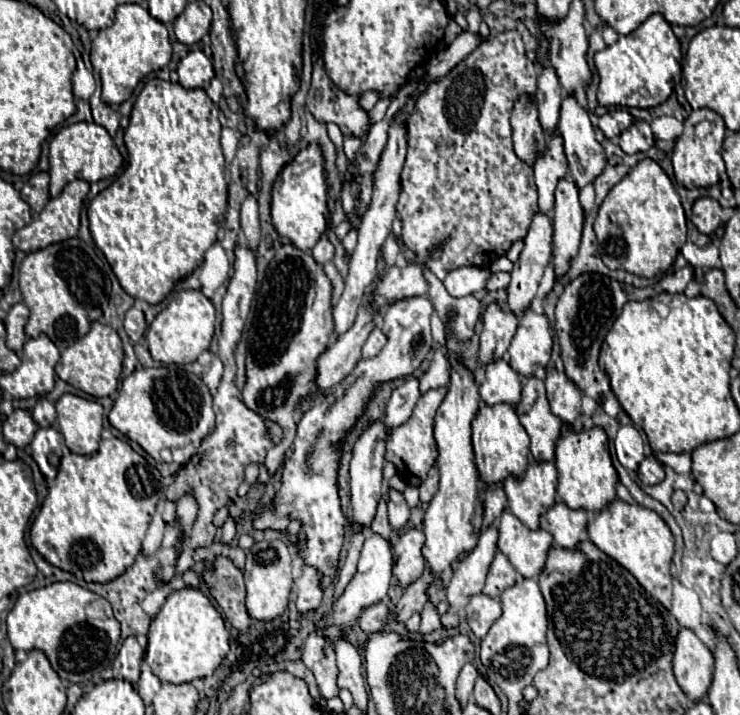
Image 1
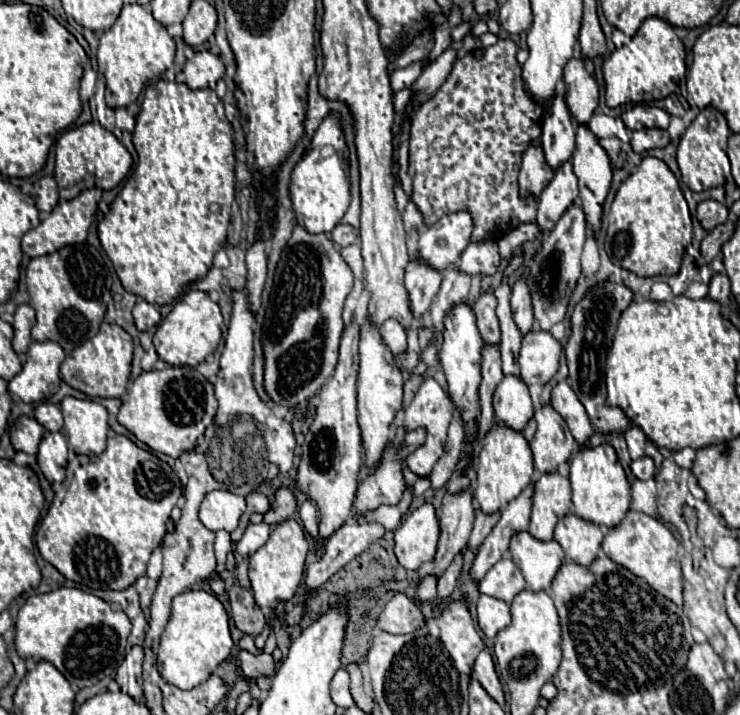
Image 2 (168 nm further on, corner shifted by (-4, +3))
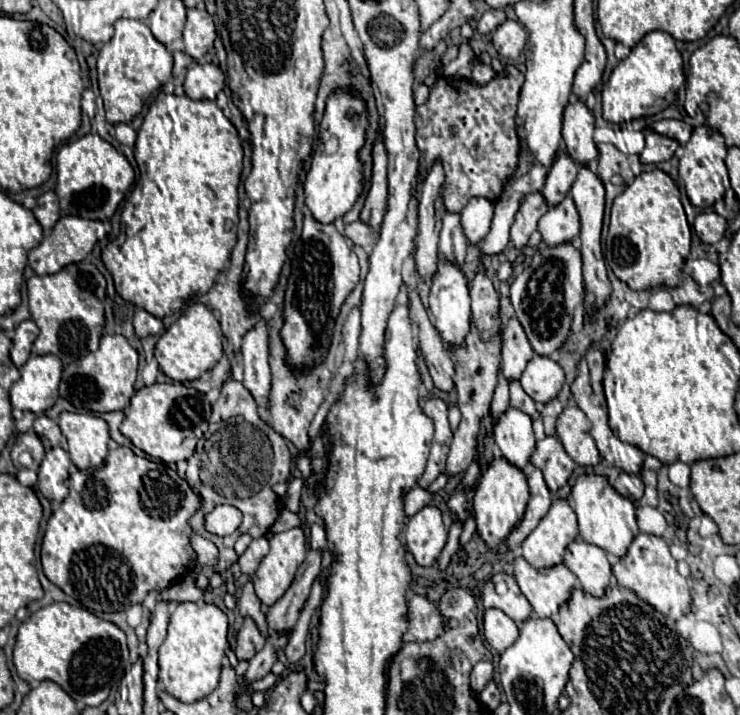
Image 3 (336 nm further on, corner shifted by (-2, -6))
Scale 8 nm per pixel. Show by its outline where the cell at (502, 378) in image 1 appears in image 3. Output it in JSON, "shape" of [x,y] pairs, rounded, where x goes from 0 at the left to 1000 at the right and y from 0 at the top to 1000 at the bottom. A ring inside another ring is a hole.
{"shape":[[[688,569],[669,592],[669,620],[685,645],[709,656],[715,636],[723,628],[718,583],[699,569]]]}

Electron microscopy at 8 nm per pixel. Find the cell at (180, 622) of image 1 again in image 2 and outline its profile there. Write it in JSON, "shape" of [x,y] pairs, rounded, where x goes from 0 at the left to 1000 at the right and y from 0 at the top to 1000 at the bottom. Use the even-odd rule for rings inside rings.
{"shape":[[[255,825],[234,836],[234,856],[215,903],[215,943],[228,957],[258,965],[274,957],[291,934],[309,917],[315,895],[309,887],[309,862],[293,834],[277,825]]]}

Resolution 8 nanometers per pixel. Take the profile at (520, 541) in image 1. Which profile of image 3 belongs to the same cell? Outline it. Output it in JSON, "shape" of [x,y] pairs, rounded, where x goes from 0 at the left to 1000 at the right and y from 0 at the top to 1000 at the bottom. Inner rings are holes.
{"shape":[[[704,776],[693,785],[696,810],[728,863],[745,863],[758,843],[769,838],[769,827],[782,818],[777,804],[753,787],[742,796],[723,796]]]}

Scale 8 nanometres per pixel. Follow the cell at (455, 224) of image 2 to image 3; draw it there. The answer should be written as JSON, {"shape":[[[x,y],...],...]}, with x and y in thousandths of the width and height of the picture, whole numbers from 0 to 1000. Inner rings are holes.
{"shape":[[[642,276],[620,298],[626,312],[626,326],[631,329],[631,340],[647,340],[658,329],[666,306],[666,292],[669,292],[669,284]]]}

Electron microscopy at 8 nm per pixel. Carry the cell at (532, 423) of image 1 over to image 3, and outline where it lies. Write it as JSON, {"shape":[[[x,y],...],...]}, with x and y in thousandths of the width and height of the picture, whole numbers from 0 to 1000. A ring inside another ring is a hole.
{"shape":[[[745,608],[726,617],[715,648],[720,653],[728,653],[728,659],[734,659],[745,692],[753,692],[753,684],[766,676],[777,653],[777,645],[766,636],[758,617]]]}

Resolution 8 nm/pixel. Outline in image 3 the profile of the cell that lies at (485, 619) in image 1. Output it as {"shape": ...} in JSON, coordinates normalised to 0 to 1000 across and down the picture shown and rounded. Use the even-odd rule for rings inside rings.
{"shape":[[[655,852],[653,888],[655,888],[658,899],[677,913],[691,899],[696,899],[696,894],[701,891],[701,880],[699,880],[699,871],[691,863],[685,863],[680,855]]]}

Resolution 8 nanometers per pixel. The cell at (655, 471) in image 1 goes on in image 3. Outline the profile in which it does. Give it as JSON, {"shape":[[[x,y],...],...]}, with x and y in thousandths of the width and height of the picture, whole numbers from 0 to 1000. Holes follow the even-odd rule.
{"shape":[[[847,662],[834,664],[834,667],[828,670],[828,681],[831,681],[842,695],[847,695],[847,698],[853,698],[853,701],[866,698],[866,692],[869,692],[866,684],[872,684],[872,678],[869,678],[869,673],[866,673],[864,664],[855,664],[855,670],[853,670],[853,664],[847,664]]]}

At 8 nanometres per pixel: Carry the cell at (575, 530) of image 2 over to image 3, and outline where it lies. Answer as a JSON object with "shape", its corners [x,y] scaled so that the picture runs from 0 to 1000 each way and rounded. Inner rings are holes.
{"shape":[[[777,754],[761,773],[761,787],[782,810],[788,827],[812,835],[826,815],[826,787],[820,773],[788,754]]]}

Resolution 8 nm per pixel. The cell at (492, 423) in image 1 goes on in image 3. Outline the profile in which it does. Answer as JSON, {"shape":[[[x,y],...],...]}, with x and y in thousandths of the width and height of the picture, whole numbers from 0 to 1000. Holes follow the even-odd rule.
{"shape":[[[680,639],[666,642],[650,667],[650,676],[647,676],[647,681],[642,687],[642,698],[639,698],[647,751],[661,765],[682,765],[680,757],[691,745],[691,740],[704,729],[712,701],[715,701],[712,664]]]}

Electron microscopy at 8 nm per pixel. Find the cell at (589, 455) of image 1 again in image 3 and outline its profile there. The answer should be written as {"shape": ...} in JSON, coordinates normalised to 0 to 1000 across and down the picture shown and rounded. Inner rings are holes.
{"shape":[[[788,662],[780,667],[780,673],[772,684],[772,701],[774,701],[774,712],[780,717],[780,729],[782,729],[782,751],[834,779],[842,779],[850,759],[864,745],[855,701],[836,692],[836,687],[831,687],[831,681],[823,676],[820,667],[796,664],[796,662]]]}

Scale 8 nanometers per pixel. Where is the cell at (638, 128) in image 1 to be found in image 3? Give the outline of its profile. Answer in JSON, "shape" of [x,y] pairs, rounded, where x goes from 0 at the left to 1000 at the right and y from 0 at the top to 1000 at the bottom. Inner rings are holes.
{"shape":[[[872,186],[872,208],[866,211],[864,222],[866,222],[866,228],[904,225],[915,206],[918,206],[918,200],[912,203],[912,194],[896,192],[891,186]]]}

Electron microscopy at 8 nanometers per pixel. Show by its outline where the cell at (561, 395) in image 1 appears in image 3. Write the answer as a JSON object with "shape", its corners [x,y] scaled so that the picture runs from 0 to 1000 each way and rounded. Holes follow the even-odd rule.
{"shape":[[[769,566],[753,586],[753,611],[769,639],[785,653],[799,653],[812,645],[796,600],[799,592],[780,566]]]}

